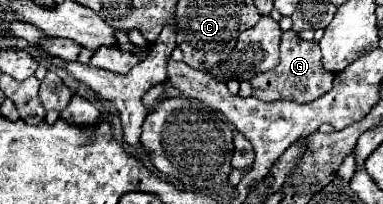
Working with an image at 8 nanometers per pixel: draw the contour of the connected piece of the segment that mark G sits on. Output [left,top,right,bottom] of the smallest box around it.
[251,30,333,104]

